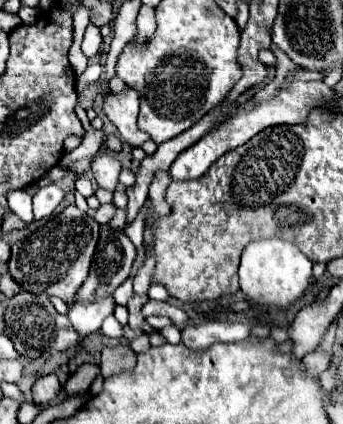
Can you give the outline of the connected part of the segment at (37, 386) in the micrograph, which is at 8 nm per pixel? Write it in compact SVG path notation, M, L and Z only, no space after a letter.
M55 374L41 376L41 378L33 384L33 402L35 402L35 404L47 404L47 402L51 402L59 392L61 392L61 384L59 384L59 378L57 378Z

